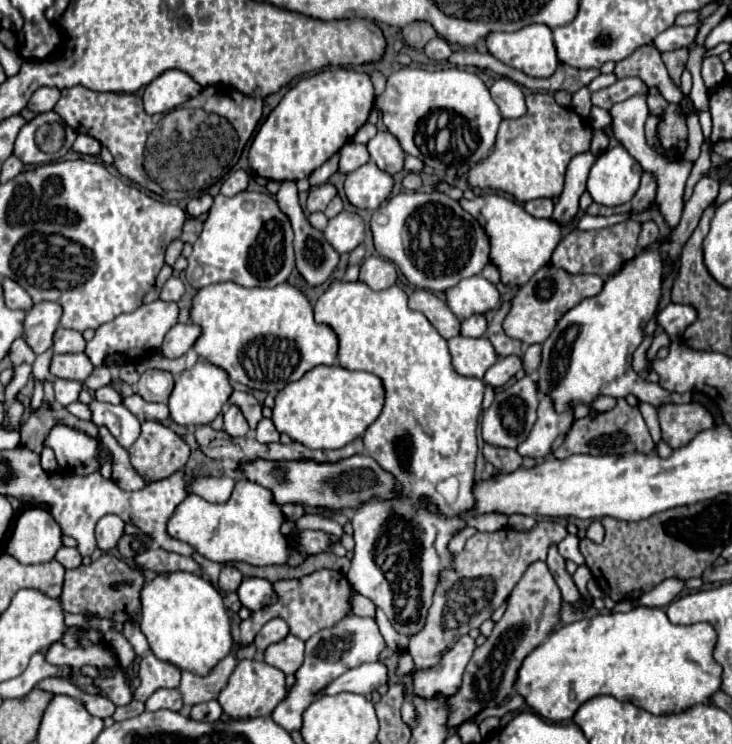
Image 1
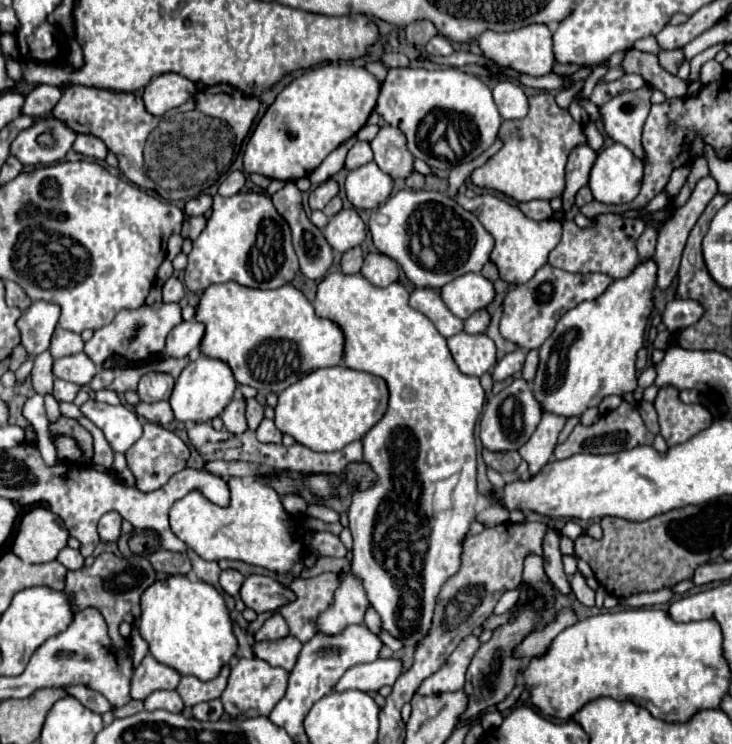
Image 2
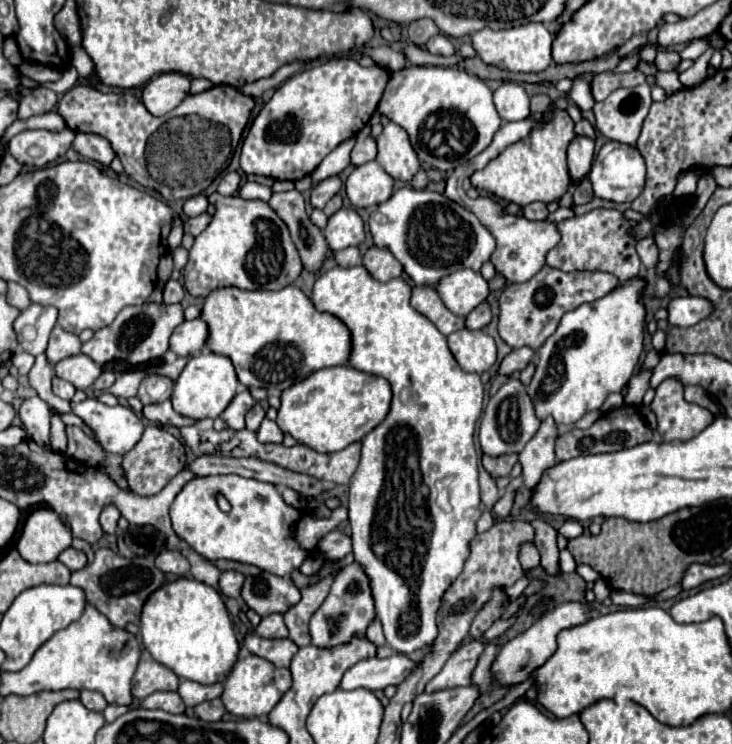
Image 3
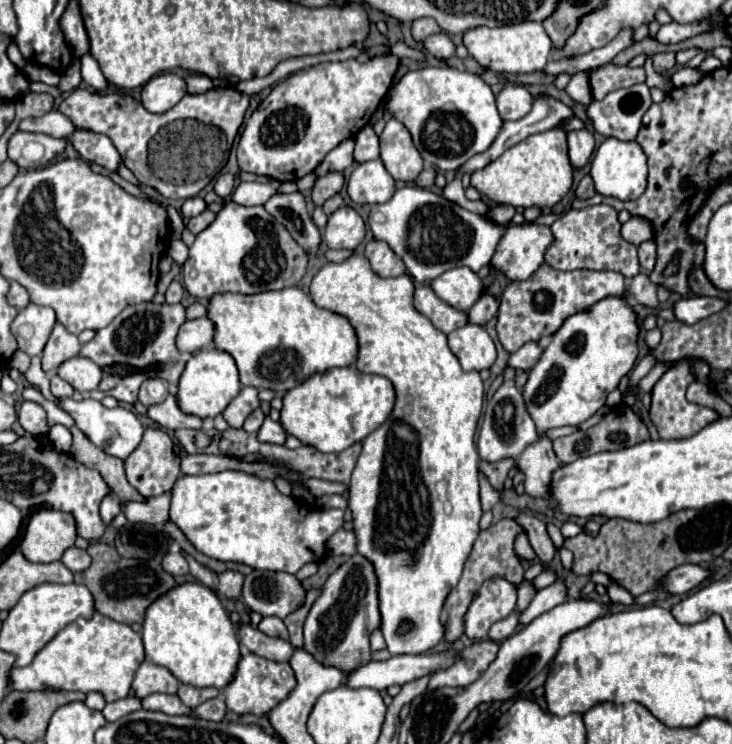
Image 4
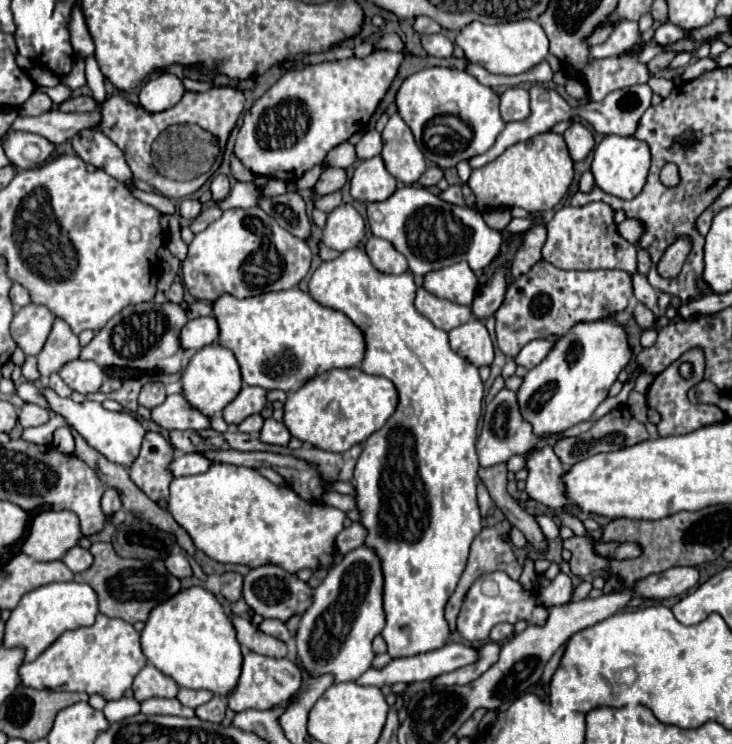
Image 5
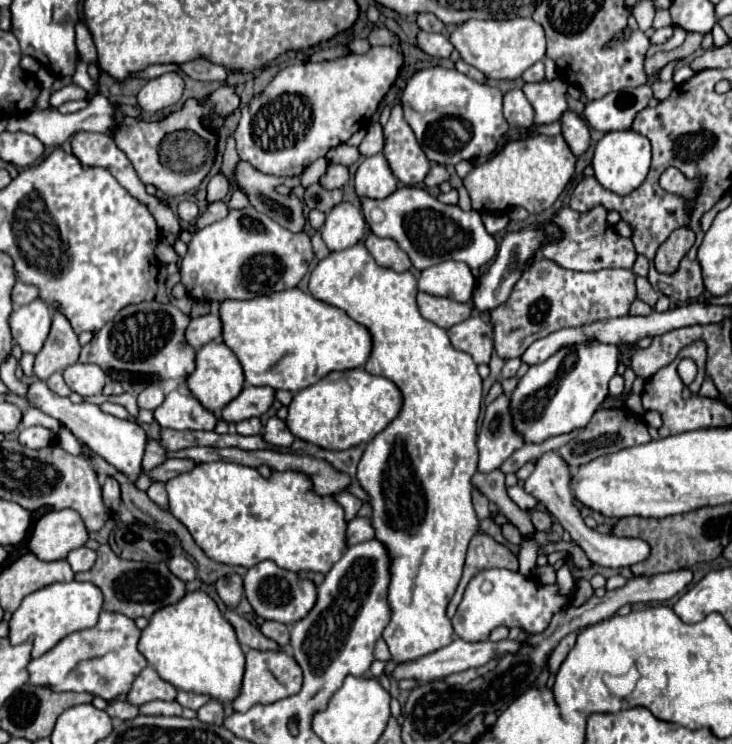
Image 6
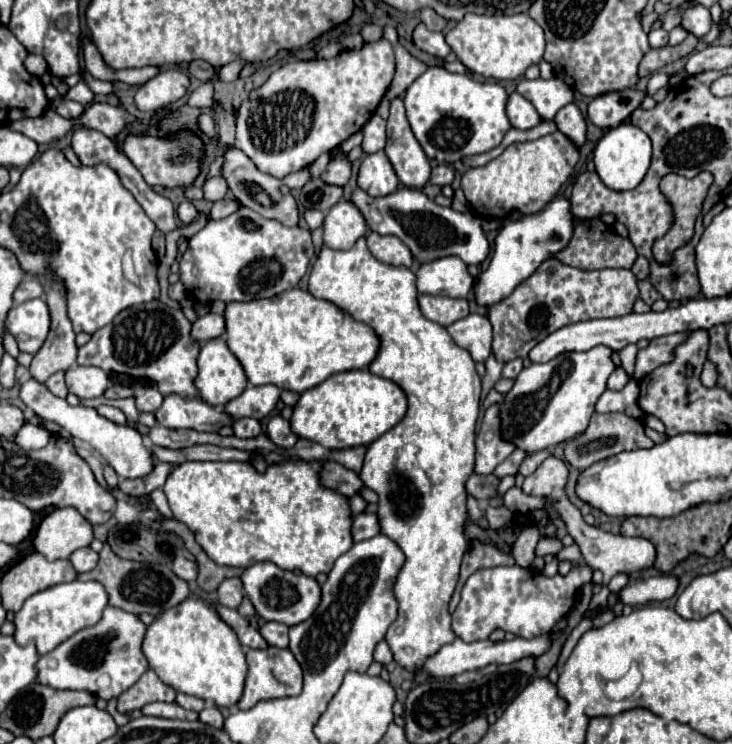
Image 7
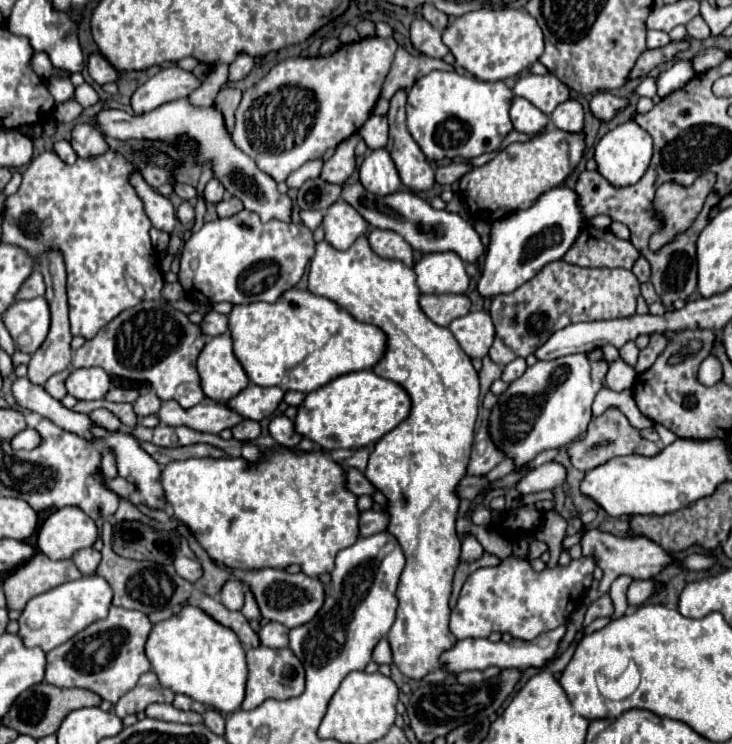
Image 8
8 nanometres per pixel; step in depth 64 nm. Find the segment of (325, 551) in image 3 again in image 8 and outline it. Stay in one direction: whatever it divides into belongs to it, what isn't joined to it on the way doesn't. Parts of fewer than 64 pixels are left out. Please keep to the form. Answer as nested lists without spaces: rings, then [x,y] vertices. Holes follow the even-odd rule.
[[[374,510],[362,512],[360,514],[360,522],[358,522],[358,526],[360,526],[360,538],[372,536],[376,532],[384,532],[386,524],[388,524],[388,514],[386,512],[374,512]]]

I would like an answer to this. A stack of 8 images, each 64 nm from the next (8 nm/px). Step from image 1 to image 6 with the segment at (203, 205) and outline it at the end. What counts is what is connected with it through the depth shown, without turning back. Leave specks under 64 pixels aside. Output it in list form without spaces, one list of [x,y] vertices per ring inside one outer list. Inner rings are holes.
[[[186,200],[178,204],[178,214],[184,222],[194,222],[198,218],[198,204],[194,200]]]

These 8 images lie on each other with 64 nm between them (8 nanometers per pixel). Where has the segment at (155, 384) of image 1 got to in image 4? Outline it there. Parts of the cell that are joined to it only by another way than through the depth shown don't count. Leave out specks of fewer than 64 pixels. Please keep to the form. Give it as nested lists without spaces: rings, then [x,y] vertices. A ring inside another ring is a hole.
[[[148,378],[148,380],[144,380],[144,384],[140,386],[138,400],[140,400],[144,406],[154,406],[154,404],[164,402],[168,394],[170,394],[170,392],[168,392],[168,380],[164,380],[164,378]]]

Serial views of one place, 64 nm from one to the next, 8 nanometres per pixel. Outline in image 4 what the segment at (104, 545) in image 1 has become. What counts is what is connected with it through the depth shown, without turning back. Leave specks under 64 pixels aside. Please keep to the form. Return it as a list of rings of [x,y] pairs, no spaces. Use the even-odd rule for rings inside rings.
[[[108,494],[102,504],[100,504],[100,518],[102,522],[108,526],[112,524],[112,520],[122,512],[122,506],[120,506],[120,500],[116,494]]]

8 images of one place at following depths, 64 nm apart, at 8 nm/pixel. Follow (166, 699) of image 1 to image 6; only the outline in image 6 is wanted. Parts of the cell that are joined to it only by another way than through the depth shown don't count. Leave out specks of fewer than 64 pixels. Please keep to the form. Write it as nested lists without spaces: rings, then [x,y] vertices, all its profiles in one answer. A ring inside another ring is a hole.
[[[152,700],[140,706],[140,714],[162,714],[162,716],[184,716],[184,718],[194,718],[196,712],[180,706],[176,700],[164,702],[164,700]]]

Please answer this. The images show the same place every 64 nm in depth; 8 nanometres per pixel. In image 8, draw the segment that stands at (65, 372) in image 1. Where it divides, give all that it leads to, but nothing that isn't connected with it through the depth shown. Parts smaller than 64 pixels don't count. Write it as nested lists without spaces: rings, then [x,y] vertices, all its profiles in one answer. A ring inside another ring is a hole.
[[[74,368],[66,378],[66,390],[78,400],[104,398],[110,386],[110,376],[102,368]]]

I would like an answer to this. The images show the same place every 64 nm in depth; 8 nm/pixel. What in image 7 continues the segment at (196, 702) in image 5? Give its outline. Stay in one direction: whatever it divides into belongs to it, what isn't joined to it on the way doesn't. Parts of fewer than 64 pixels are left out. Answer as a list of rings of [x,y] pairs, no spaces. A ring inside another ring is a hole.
[[[182,692],[176,696],[176,704],[180,704],[180,706],[186,708],[186,710],[194,710],[194,712],[200,712],[200,710],[204,708],[204,700],[200,700],[200,698],[196,698],[196,696],[182,694]]]

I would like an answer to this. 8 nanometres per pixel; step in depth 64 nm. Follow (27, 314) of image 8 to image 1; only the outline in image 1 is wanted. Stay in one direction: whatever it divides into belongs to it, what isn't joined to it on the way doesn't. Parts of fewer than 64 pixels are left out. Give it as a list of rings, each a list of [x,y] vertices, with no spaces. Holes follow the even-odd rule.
[[[52,302],[34,304],[32,310],[28,312],[24,320],[24,336],[28,346],[36,354],[42,354],[52,348],[52,338],[58,328],[60,316],[62,316],[60,304],[52,304]]]

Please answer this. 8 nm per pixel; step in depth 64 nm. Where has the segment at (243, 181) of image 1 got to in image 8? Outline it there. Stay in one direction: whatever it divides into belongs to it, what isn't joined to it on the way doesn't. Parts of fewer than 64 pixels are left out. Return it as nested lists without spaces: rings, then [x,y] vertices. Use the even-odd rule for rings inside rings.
[[[212,178],[208,184],[206,184],[206,188],[204,188],[204,200],[206,202],[220,202],[222,198],[224,198],[224,186],[216,180],[216,178]]]

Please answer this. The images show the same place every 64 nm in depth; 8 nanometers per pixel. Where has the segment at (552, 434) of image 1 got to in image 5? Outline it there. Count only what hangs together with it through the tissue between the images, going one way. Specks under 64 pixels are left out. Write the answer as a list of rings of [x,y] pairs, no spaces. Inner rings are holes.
[[[546,444],[540,450],[530,450],[526,456],[524,468],[528,470],[526,494],[536,502],[542,502],[542,504],[554,508],[558,512],[558,518],[562,520],[562,524],[572,528],[574,534],[586,534],[586,528],[582,526],[580,520],[564,514],[564,506],[568,502],[564,496],[564,484],[560,480],[564,474],[564,468],[562,468],[558,456],[554,454],[552,446]]]

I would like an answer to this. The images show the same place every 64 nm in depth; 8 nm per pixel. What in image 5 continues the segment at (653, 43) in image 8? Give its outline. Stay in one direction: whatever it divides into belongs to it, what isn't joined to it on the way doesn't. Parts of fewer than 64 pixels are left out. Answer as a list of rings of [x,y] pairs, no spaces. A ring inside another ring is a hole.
[[[666,22],[654,32],[654,42],[666,46],[666,44],[674,44],[674,42],[686,38],[686,36],[690,36],[690,30],[684,30],[680,26],[672,24],[672,22]]]

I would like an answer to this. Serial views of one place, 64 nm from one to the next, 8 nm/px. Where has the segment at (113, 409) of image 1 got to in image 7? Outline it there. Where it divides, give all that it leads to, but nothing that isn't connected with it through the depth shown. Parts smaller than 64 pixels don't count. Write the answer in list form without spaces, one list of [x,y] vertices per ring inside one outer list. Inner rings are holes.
[[[34,378],[26,380],[20,386],[20,398],[40,418],[58,422],[72,438],[88,442],[116,470],[116,474],[120,478],[138,478],[138,476],[146,476],[152,470],[154,464],[152,464],[150,450],[144,446],[142,434],[134,426],[130,426],[130,424],[116,424],[116,422],[100,416],[96,412],[96,408],[88,408],[88,406],[82,406],[82,404],[70,406],[64,398],[58,398],[52,392],[48,392],[48,388],[42,382],[34,380]]]

